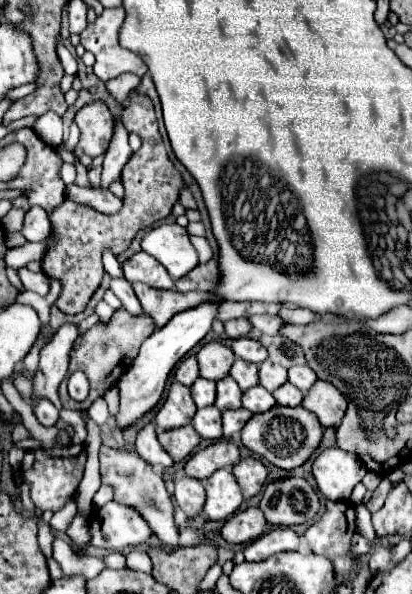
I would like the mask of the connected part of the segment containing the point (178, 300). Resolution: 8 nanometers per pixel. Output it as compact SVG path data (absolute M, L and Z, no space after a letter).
M133 284L133 290L145 310L155 322L157 328L163 328L175 314L195 308L203 302L221 302L217 294L211 292L177 292L177 290L157 290L147 284Z

